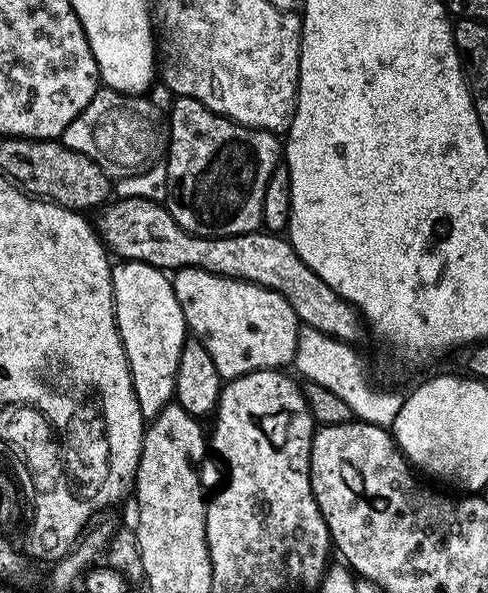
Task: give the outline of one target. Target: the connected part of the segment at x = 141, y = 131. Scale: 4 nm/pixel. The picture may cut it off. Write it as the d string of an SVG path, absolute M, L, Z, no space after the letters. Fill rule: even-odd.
M100 88L88 106L65 128L60 139L62 144L68 146L69 149L92 158L98 166L105 170L107 176L112 180L117 180L136 175L151 163L152 157L150 155L153 154L154 143L158 140L155 118L159 114L159 109L147 97Z

